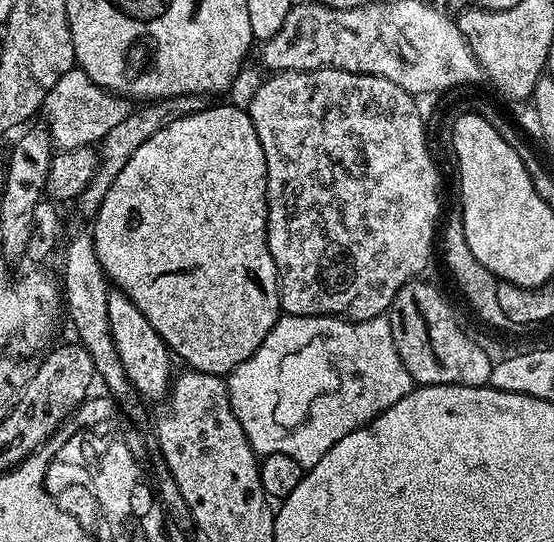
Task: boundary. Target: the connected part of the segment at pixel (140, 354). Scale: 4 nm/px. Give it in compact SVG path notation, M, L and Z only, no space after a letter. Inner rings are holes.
M112 292L108 296L108 328L112 332L116 352L120 352L120 364L124 364L128 380L138 389L143 399L165 399L172 381L172 373L170 374L172 355L166 349L164 340L158 335L156 328L148 324L144 312L140 312L140 308L136 308L136 304L132 304L132 300L128 300L126 294Z

